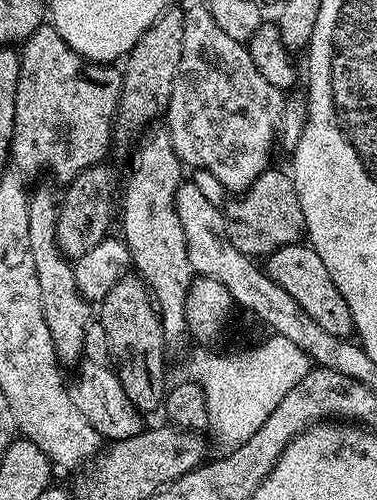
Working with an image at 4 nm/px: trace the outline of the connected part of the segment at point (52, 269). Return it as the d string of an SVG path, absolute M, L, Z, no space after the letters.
M50 189L33 190L30 193L30 210L28 211L28 240L32 247L32 260L36 262L36 271L40 279L40 303L44 307L44 323L52 335L54 350L63 366L77 366L83 360L84 331L89 327L92 314L91 302L76 287L76 275L71 258L60 251L56 239L58 223L59 198L54 197Z

